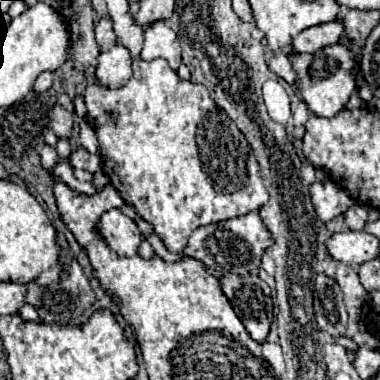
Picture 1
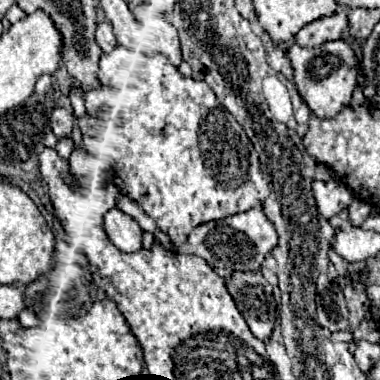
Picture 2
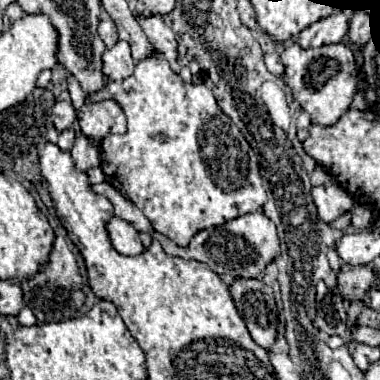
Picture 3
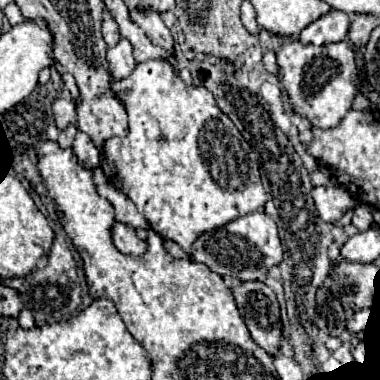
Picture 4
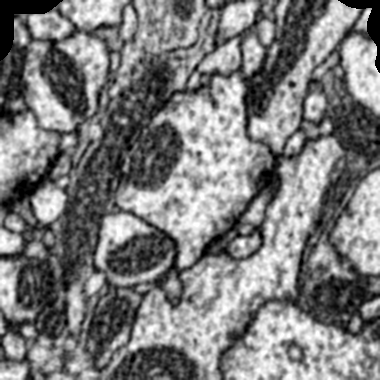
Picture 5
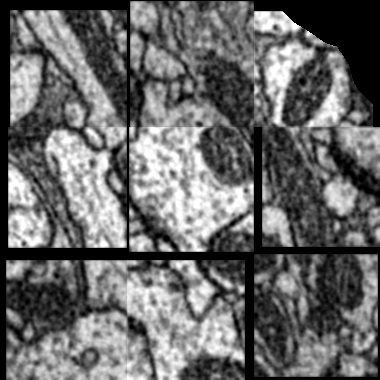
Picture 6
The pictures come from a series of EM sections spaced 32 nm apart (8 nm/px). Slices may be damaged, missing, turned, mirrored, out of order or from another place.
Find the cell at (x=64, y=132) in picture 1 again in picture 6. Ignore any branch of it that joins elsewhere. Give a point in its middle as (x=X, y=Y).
(x=75, y=111)

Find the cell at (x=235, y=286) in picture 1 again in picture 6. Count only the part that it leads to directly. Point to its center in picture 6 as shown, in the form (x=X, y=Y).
(x=268, y=324)

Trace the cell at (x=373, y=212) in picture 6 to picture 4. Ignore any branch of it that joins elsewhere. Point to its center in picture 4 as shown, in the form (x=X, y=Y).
(x=362, y=220)

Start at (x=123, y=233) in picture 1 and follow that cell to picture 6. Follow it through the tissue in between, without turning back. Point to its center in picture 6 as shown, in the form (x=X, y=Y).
(x=141, y=246)

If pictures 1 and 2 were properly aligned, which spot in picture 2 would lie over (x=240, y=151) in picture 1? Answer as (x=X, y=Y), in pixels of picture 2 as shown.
(x=241, y=147)

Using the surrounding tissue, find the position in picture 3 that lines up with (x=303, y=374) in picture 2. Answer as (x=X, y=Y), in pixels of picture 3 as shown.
(x=302, y=378)

